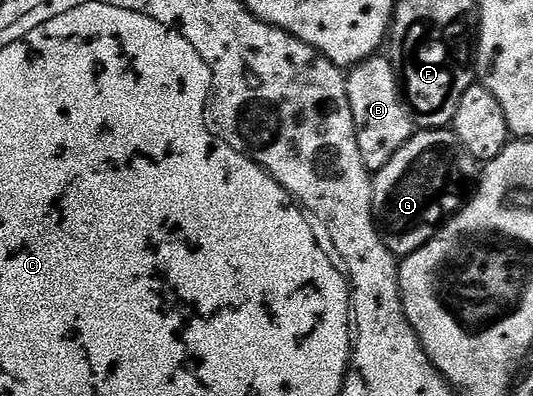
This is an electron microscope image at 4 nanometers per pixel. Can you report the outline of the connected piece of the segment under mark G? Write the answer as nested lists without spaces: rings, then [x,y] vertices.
[[[451,128],[422,129],[372,179],[372,217],[386,247],[397,259],[409,257],[430,243],[440,226],[468,200],[482,172]]]

